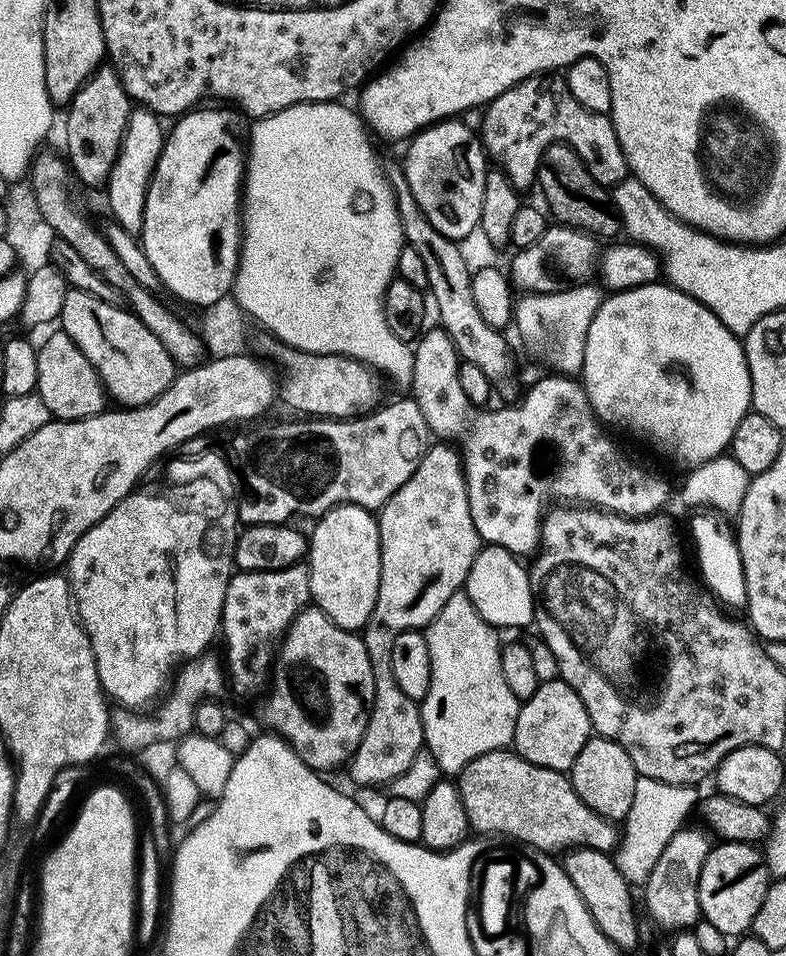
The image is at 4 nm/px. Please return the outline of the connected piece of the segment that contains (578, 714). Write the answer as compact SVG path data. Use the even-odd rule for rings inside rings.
M567 679L543 681L534 698L523 701L518 718L514 751L526 762L565 774L571 773L578 754L593 739L592 719Z

